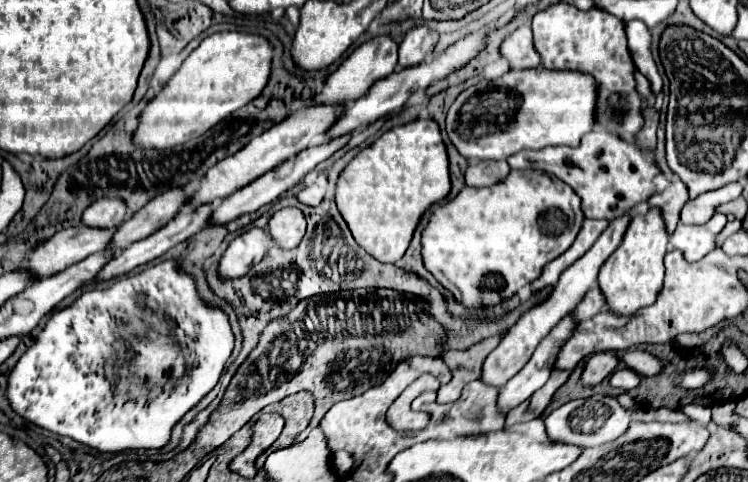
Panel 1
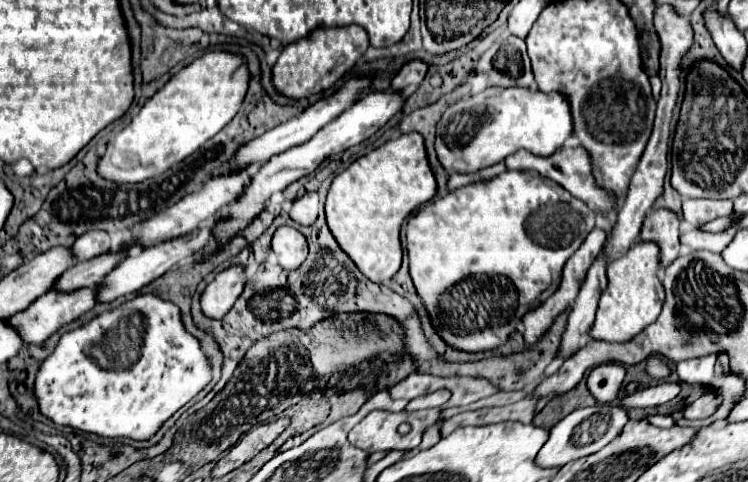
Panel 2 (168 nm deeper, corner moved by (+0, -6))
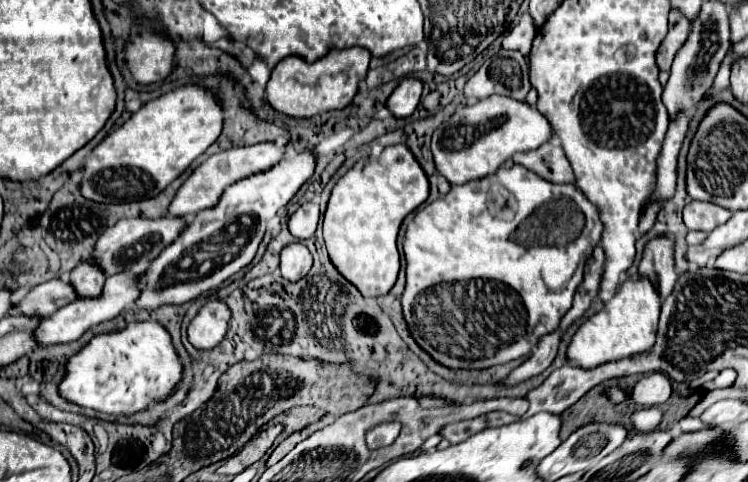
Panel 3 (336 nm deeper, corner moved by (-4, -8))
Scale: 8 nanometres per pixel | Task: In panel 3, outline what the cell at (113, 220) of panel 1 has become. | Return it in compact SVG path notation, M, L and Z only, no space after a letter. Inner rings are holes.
M81 260L81 264L73 268L69 282L73 290L77 290L77 298L97 298L103 290L105 274L91 260Z

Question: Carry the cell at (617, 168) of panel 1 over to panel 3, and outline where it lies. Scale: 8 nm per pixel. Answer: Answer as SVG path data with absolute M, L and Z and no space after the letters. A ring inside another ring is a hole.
M551 138L549 142L545 142L545 146L539 146L537 150L513 154L513 162L521 164L521 166L537 172L545 180L551 180L557 184L575 182L571 164L565 158L565 152L557 138Z

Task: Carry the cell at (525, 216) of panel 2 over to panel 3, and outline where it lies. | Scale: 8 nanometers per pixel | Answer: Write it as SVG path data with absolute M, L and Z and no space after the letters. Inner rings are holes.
M515 164L511 168L499 168L495 174L485 176L481 180L473 180L463 186L453 186L443 198L437 198L435 202L419 208L413 216L413 220L407 226L405 238L403 238L403 252L407 260L405 268L405 290L401 294L401 308L403 318L407 322L407 330L413 336L413 340L423 348L437 364L451 368L451 370L485 370L497 364L513 362L525 354L529 354L537 342L545 336L557 330L557 324L567 314L569 306L573 306L573 294L577 286L581 284L585 262L591 256L591 240L589 234L597 220L597 244L601 242L603 234L603 222L599 218L599 208L593 206L585 194L575 184L553 184L535 172L527 170L521 164Z

